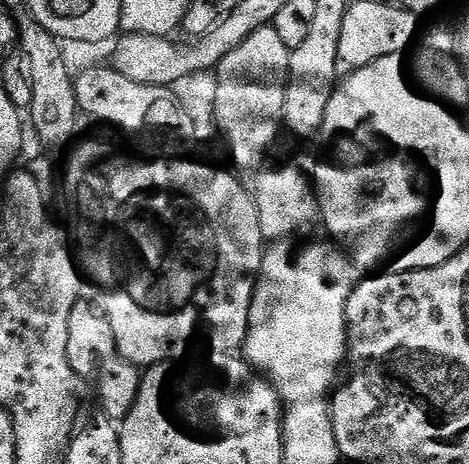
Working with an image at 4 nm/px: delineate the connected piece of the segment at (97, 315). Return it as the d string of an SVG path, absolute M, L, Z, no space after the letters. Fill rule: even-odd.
M80 299L69 315L68 348L66 359L73 371L84 380L91 381L101 405L102 415L113 423L122 422L131 411L132 403L139 392L140 370L120 357L112 326L98 302Z

